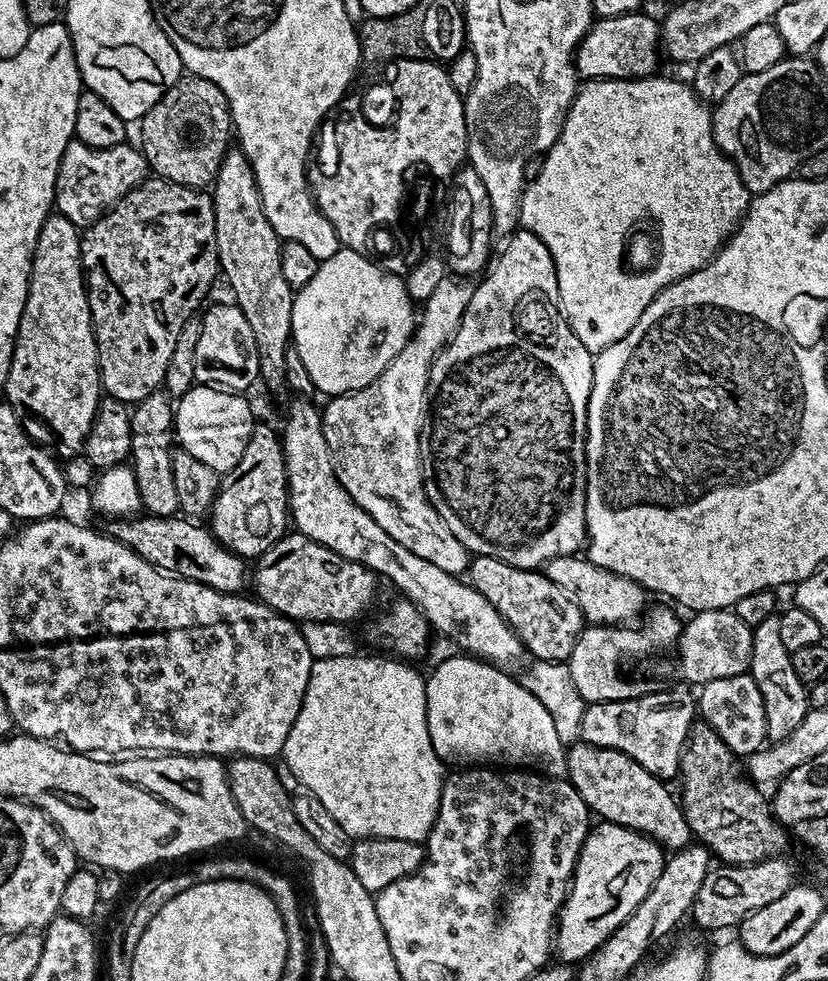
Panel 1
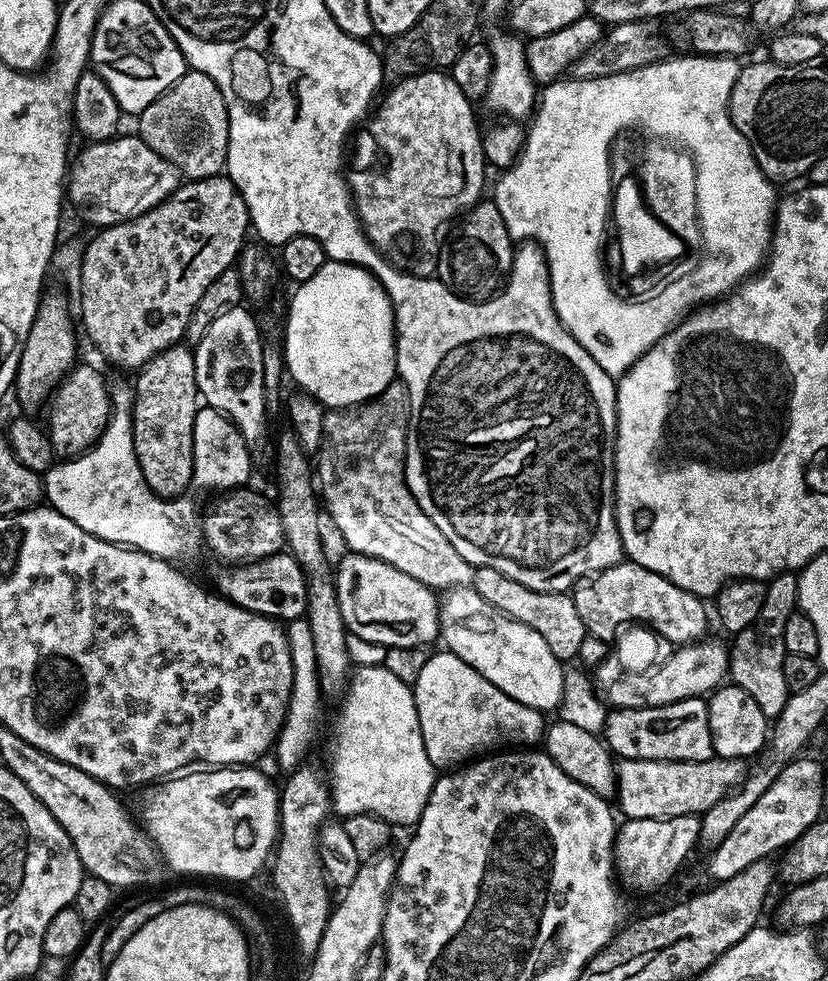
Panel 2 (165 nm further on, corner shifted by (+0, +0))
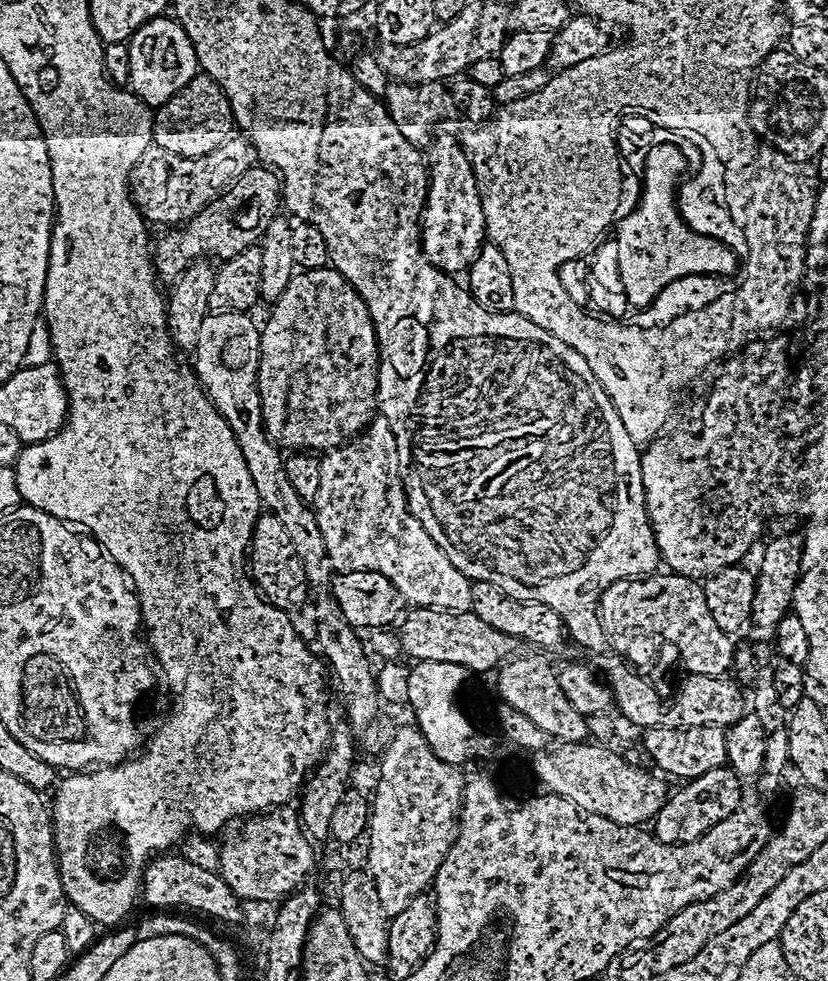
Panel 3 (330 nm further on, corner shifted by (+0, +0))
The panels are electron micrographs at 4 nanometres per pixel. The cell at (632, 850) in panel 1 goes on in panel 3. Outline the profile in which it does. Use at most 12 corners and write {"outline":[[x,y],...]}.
{"outline":[[706,770],[654,817],[665,844],[697,840],[741,807],[741,777]]}

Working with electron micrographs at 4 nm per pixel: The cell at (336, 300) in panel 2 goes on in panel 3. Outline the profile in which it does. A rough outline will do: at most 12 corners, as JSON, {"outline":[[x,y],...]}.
{"outline":[[331,266],[260,328],[268,435],[336,448],[367,425],[376,325]]}

